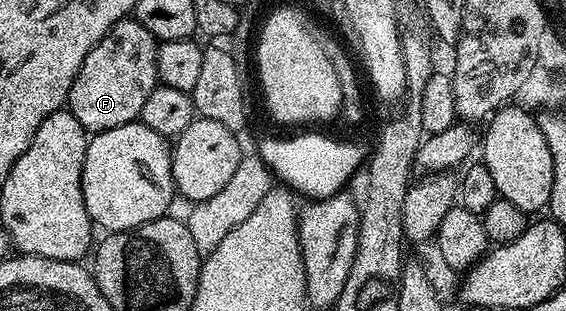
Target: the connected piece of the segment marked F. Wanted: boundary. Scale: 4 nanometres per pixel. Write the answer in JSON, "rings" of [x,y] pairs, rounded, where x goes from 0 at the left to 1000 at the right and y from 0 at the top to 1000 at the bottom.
{"rings":[[[239,61],[210,68],[152,177],[120,296],[117,347],[145,395],[157,431],[194,421],[246,379],[265,293],[279,270],[276,148],[279,135],[251,74]]]}

